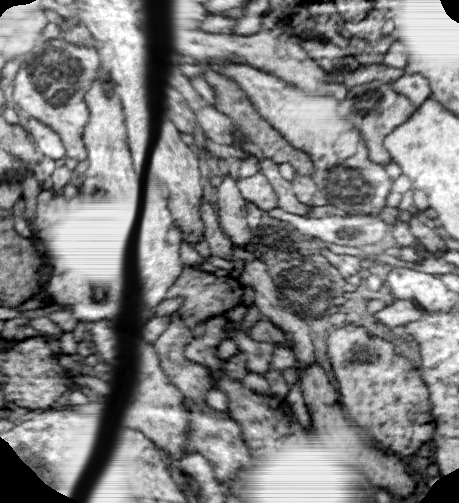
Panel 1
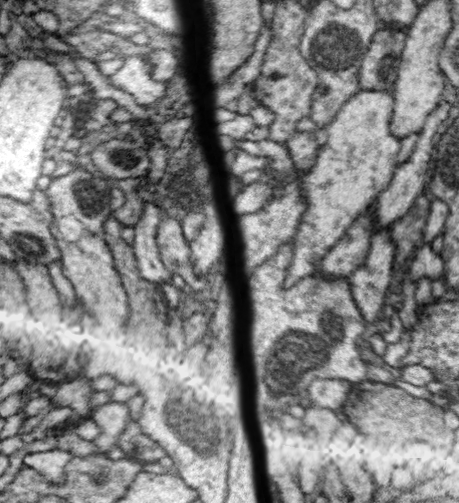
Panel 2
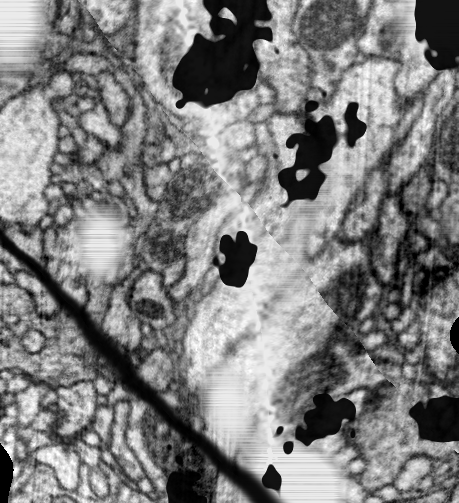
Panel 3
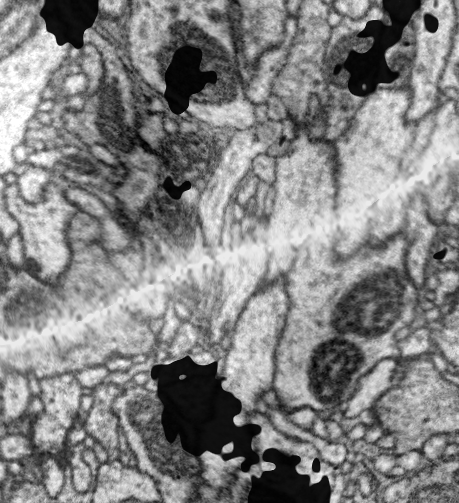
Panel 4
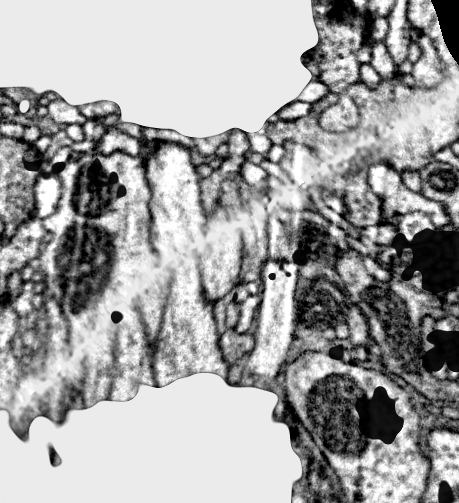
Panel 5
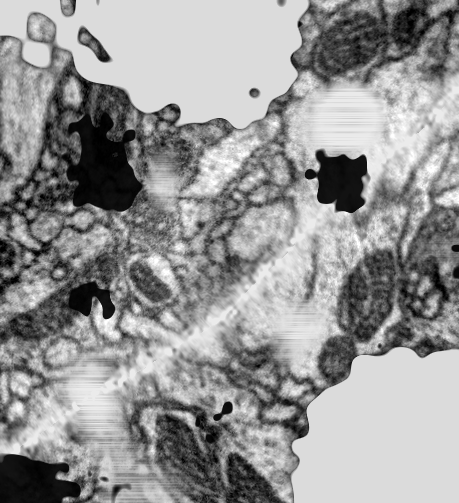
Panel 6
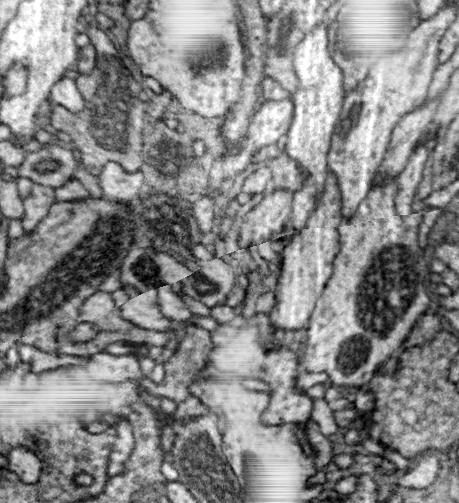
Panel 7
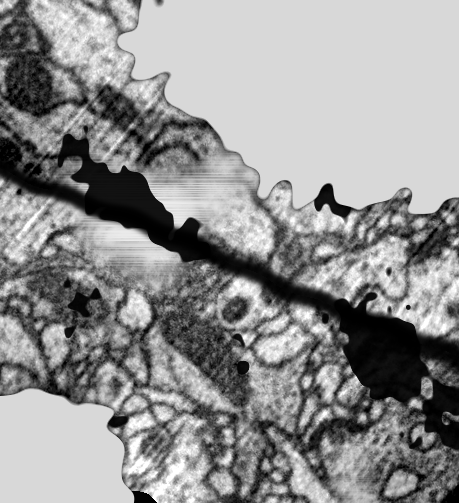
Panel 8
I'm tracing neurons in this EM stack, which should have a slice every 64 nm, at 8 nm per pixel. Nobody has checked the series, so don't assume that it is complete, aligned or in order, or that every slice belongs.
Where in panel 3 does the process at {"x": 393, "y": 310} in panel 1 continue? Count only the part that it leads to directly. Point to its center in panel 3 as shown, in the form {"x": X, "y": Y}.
{"x": 117, "y": 101}

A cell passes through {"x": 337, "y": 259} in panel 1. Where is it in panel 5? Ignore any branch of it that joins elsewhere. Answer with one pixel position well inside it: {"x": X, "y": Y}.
{"x": 358, "y": 326}

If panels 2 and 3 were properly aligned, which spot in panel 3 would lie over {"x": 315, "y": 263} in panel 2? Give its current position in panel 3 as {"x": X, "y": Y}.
{"x": 326, "y": 243}

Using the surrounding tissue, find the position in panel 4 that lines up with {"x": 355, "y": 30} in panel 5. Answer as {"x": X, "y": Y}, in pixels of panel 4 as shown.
{"x": 36, "y": 431}

